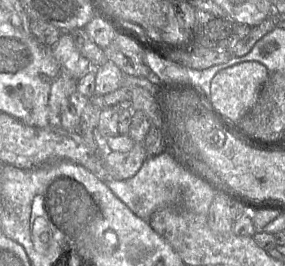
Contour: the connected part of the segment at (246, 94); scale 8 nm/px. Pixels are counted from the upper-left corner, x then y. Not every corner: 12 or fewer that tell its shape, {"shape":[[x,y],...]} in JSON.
{"shape":[[242,62],[215,74],[207,95],[239,122],[268,77],[263,64]]}

